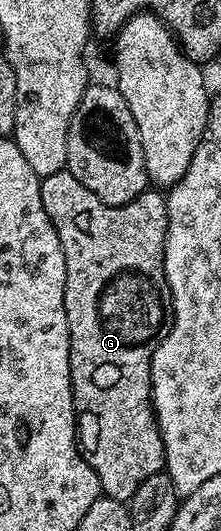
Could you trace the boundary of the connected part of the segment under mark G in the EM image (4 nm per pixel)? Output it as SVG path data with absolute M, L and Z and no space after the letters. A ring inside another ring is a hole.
M68 170L50 173L40 180L42 209L58 233L66 261L64 308L70 333L72 401L78 416L78 446L94 469L100 490L107 498L128 503L146 477L165 470L162 433L152 408L150 369L156 346L172 328L172 294L164 272L164 246L168 232L168 200L149 189L121 207L103 203Z

